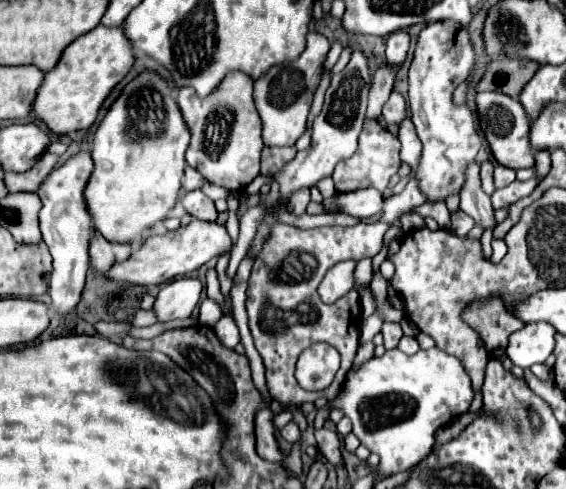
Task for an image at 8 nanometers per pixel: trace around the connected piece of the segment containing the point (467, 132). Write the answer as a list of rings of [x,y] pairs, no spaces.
[[[434,22],[418,34],[414,58],[408,70],[410,78],[410,112],[418,138],[422,140],[422,158],[416,170],[420,188],[428,200],[446,200],[450,194],[458,194],[464,182],[464,168],[472,162],[482,146],[482,132],[476,128],[476,116],[468,104],[454,104],[452,92],[462,84],[474,66],[474,48],[470,36],[464,42],[456,42],[456,34],[444,32],[444,22]]]

